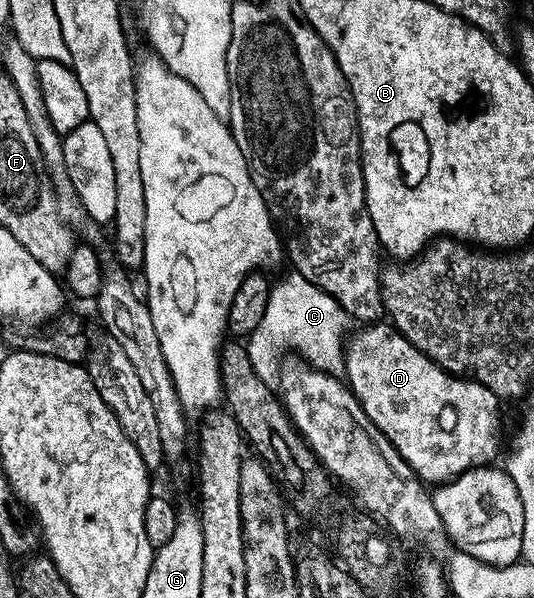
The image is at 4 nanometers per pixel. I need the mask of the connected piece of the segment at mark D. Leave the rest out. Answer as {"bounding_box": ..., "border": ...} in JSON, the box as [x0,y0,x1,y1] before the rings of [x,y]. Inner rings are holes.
{"bounding_box":[344,320,500,484],"border":[[[383,320],[369,323],[359,327],[350,337],[346,344],[344,352],[344,361],[346,360],[346,382],[350,390],[357,399],[361,413],[364,412],[369,420],[382,431],[389,442],[397,449],[400,455],[409,462],[411,467],[416,468],[419,477],[426,481],[430,480],[433,484],[442,481],[450,481],[457,478],[464,471],[474,468],[482,468],[487,465],[486,460],[490,459],[496,452],[496,440],[492,437],[494,431],[500,424],[500,401],[490,388],[484,384],[447,373],[425,353],[421,352],[413,342],[403,337],[401,333],[395,330],[394,326]],[[436,389],[436,404],[429,404],[430,394]],[[454,409],[476,410],[466,434],[460,434],[456,438],[456,447],[441,454],[440,462],[433,460],[434,449],[442,438],[437,433],[438,428],[434,422],[438,415],[439,424],[446,430],[453,428],[452,421],[456,418]]]}

